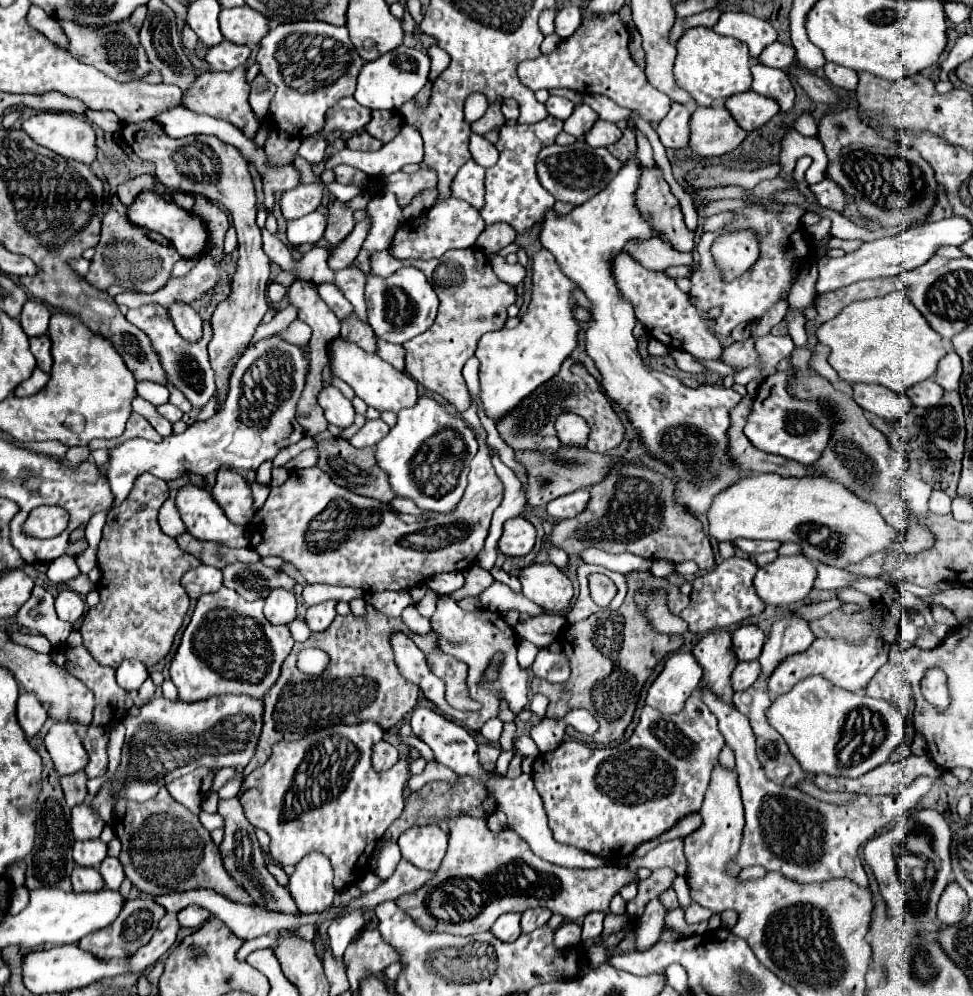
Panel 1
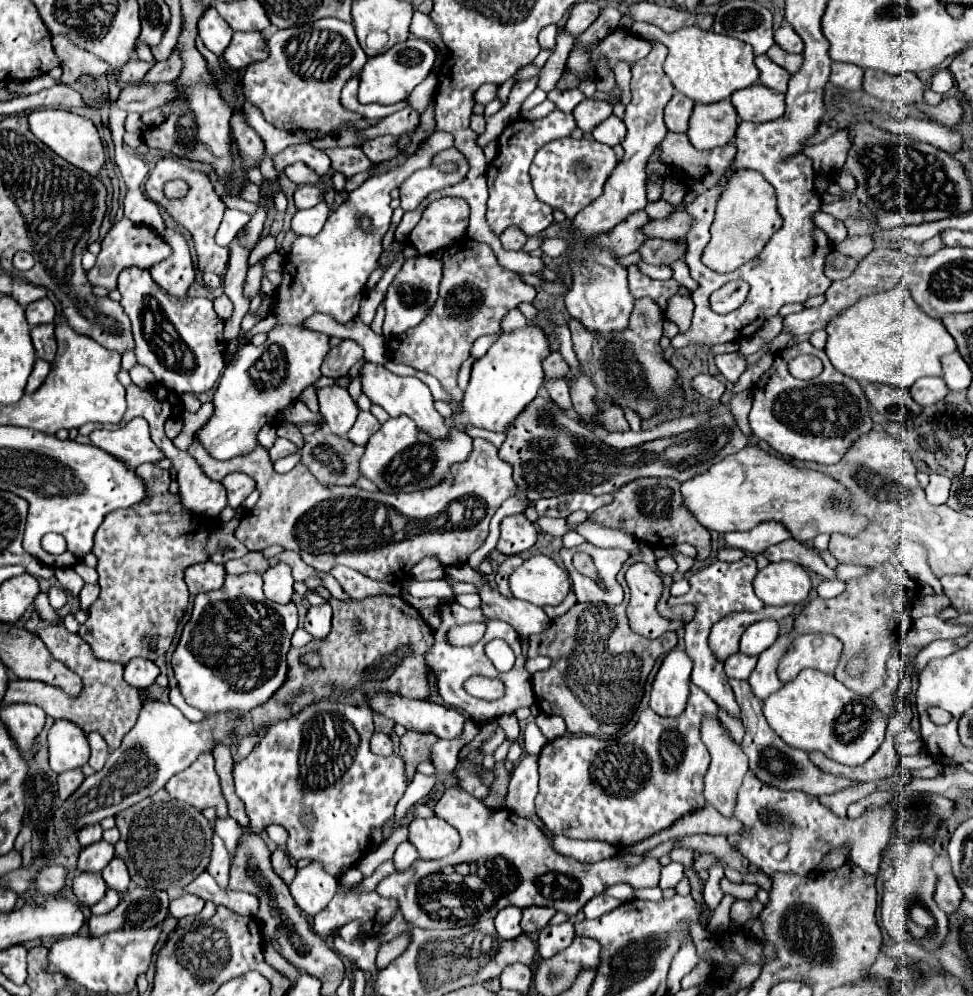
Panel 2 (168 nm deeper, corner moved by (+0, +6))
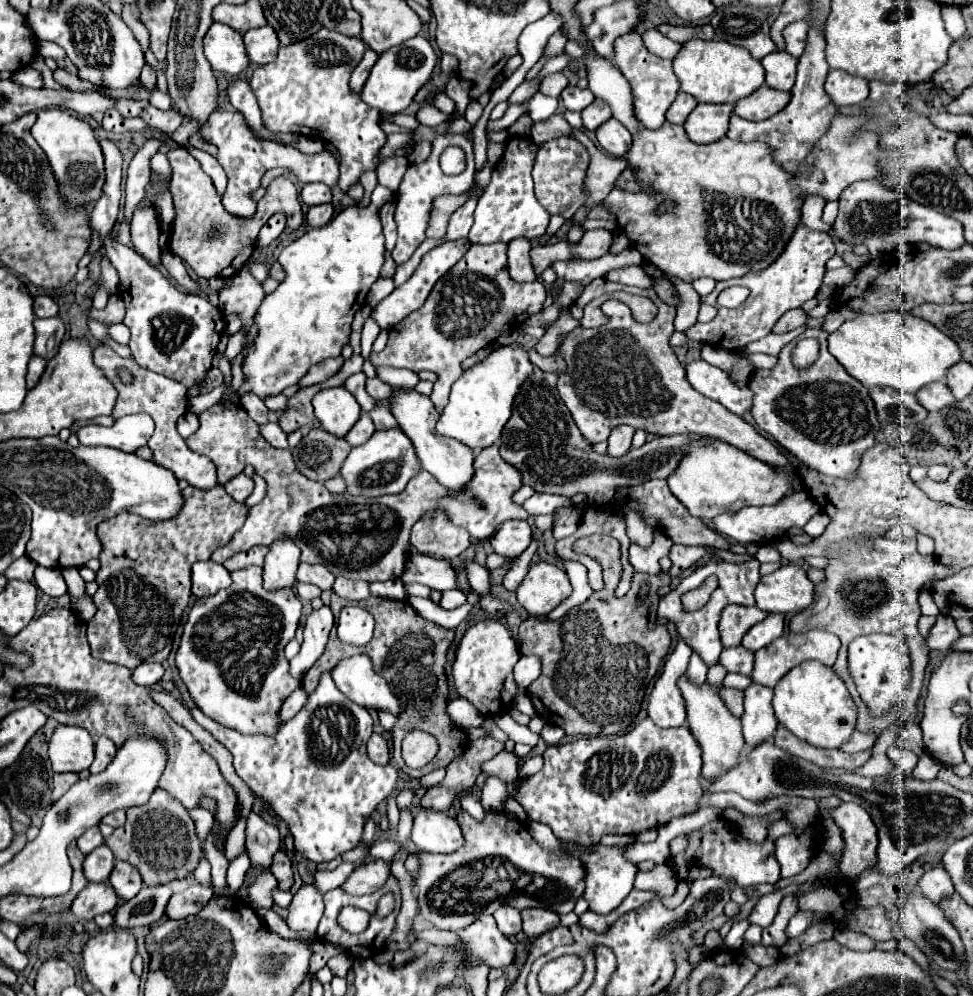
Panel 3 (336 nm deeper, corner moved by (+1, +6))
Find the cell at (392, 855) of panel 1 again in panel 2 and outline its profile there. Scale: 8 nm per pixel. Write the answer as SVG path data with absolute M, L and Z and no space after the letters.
M415 776L413 782L407 786L403 798L401 798L399 804L397 804L393 822L395 822L395 824L401 824L401 822L405 820L405 816L409 814L409 810L433 790L435 782L437 782L437 776Z

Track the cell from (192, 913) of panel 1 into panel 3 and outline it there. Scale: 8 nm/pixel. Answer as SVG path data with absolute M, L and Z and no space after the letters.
M194 884L190 888L186 888L180 894L174 894L166 906L166 916L180 920L180 918L188 918L194 916L196 912L200 912L208 900L212 898L212 888L202 888L200 884Z

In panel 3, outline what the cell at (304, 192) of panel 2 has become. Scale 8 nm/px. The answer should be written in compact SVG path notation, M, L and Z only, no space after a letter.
M314 182L314 184L304 184L302 192L302 202L306 206L316 206L316 204L324 204L324 202L330 202L332 194L330 194L330 188L326 184L320 184L320 182Z

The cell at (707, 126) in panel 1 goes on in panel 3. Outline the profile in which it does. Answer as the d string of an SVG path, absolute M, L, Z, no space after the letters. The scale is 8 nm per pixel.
M698 104L684 122L686 134L696 144L712 144L726 136L732 116L732 104Z

